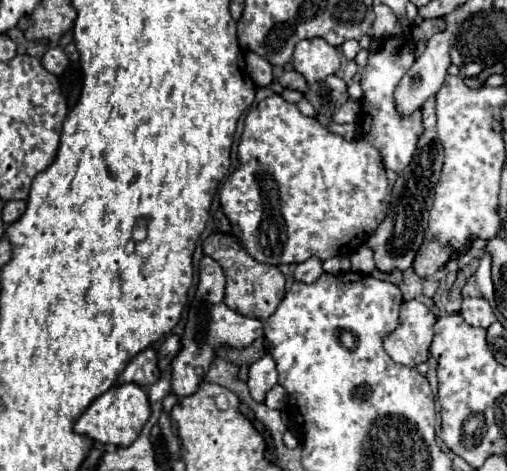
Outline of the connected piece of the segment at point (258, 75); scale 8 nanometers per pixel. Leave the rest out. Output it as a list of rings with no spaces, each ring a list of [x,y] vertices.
[[[246,52],[246,70],[250,72],[252,80],[258,86],[270,86],[270,82],[272,82],[272,66],[262,56],[258,56],[254,52]]]

